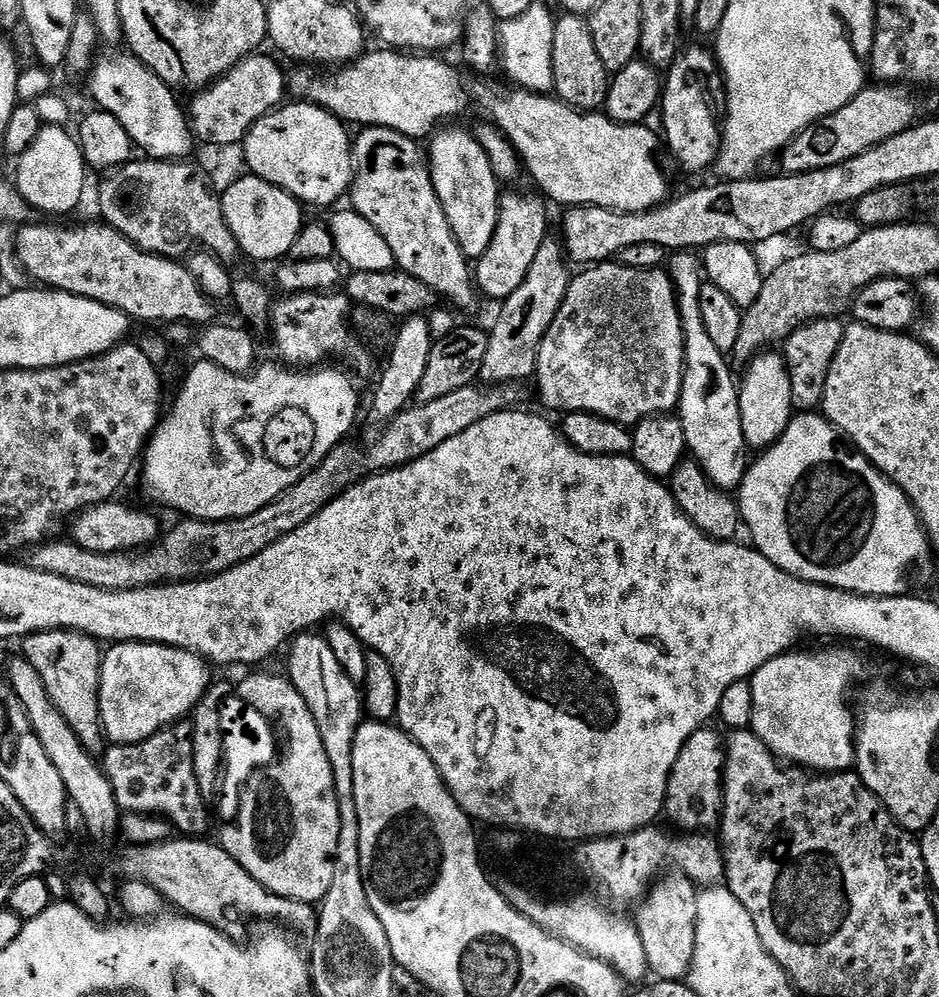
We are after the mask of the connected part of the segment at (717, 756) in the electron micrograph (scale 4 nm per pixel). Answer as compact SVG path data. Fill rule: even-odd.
M705 726L690 734L686 746L678 754L674 766L668 775L666 786L666 798L664 799L663 815L673 824L673 829L684 834L708 834L719 825L721 816L724 815L724 741L723 735L712 729L712 726Z

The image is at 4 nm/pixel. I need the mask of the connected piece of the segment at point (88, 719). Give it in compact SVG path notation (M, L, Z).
M55 628L49 632L32 632L23 637L23 659L38 670L50 702L58 706L58 714L70 722L70 730L78 734L78 742L91 756L99 757L106 748L104 723L100 713L100 667L104 664L101 641L73 628Z

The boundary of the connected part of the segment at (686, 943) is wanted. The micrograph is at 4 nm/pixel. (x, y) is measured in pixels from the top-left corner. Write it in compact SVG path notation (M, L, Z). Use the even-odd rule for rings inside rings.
M665 875L649 887L639 905L640 914L634 918L636 929L642 938L642 950L646 950L648 971L656 980L683 981L694 958L694 934L698 926L698 888L687 876L675 875Z

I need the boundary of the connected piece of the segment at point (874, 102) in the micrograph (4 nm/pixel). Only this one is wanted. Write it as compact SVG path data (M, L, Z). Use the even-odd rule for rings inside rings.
M876 86L861 88L859 94L842 110L834 110L834 114L824 116L818 122L806 126L791 142L782 149L778 159L785 173L813 172L826 166L838 166L838 162L846 162L866 150L870 146L878 146L878 142L886 142L886 138L894 138L894 134L902 134L902 130L917 123L916 96L908 86Z

